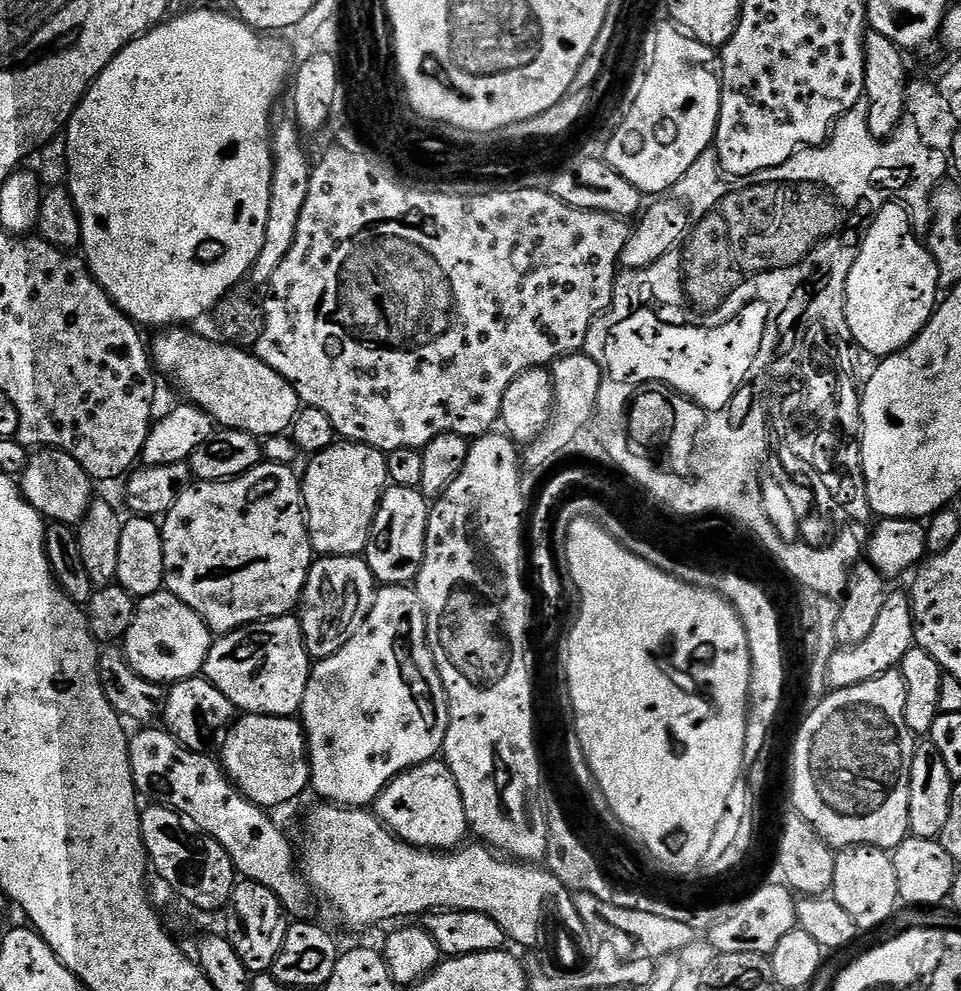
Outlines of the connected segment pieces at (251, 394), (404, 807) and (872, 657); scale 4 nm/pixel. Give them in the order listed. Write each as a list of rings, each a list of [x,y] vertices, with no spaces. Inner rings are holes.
[[[172,326],[161,331],[156,341],[151,341],[150,356],[155,367],[169,376],[171,383],[184,391],[183,399],[195,404],[203,412],[207,412],[221,429],[237,428],[240,432],[249,432],[252,436],[267,438],[287,433],[291,429],[294,418],[302,407],[296,387],[283,380],[266,362],[262,362],[251,351],[233,348],[231,344],[207,340],[196,332],[188,332],[187,327]]]
[[[440,758],[408,768],[391,780],[374,801],[374,815],[391,830],[393,836],[416,848],[455,850],[470,836],[462,794],[448,765]]]
[[[889,591],[884,598],[882,611],[874,622],[874,630],[870,630],[870,638],[851,646],[837,647],[830,660],[827,687],[835,690],[858,686],[862,682],[870,682],[870,678],[878,678],[882,674],[899,669],[902,658],[914,646],[916,631],[912,621],[912,601],[909,593]]]

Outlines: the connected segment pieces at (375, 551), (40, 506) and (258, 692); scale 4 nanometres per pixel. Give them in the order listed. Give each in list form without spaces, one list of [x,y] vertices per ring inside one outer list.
[[[392,484],[384,489],[378,510],[374,514],[368,535],[366,559],[377,585],[411,585],[422,566],[426,554],[426,526],[428,525],[429,497],[419,488]]]
[[[41,447],[29,459],[18,483],[24,498],[30,502],[30,506],[34,506],[34,510],[40,512],[45,521],[65,526],[79,525],[94,499],[92,477],[86,470],[82,470],[82,466],[74,457],[59,448]]]
[[[289,614],[246,624],[217,635],[212,641],[212,649],[204,663],[202,676],[214,686],[218,686],[218,690],[222,690],[222,694],[226,694],[226,698],[230,698],[230,702],[241,713],[292,718],[299,713],[302,706],[313,663],[308,654],[308,646],[304,642],[304,631],[300,621],[295,615]]]

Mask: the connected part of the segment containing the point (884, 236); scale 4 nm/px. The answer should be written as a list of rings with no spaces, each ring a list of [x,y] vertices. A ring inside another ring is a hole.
[[[890,203],[882,206],[872,217],[872,224],[861,240],[860,249],[854,258],[854,266],[850,266],[850,278],[846,278],[844,312],[856,347],[861,353],[869,352],[875,358],[901,352],[928,325],[928,319],[932,317],[938,303],[936,292],[940,291],[938,266],[929,254],[925,241],[911,228],[904,205]]]

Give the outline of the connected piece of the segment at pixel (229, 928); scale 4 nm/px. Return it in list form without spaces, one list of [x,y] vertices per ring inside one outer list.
[[[241,879],[234,884],[222,916],[224,916],[225,928],[223,931],[234,946],[238,958],[242,958],[249,973],[271,973],[274,962],[278,958],[278,950],[282,950],[282,942],[286,942],[290,923],[290,917],[284,911],[282,902],[278,902],[276,895],[258,882]]]

